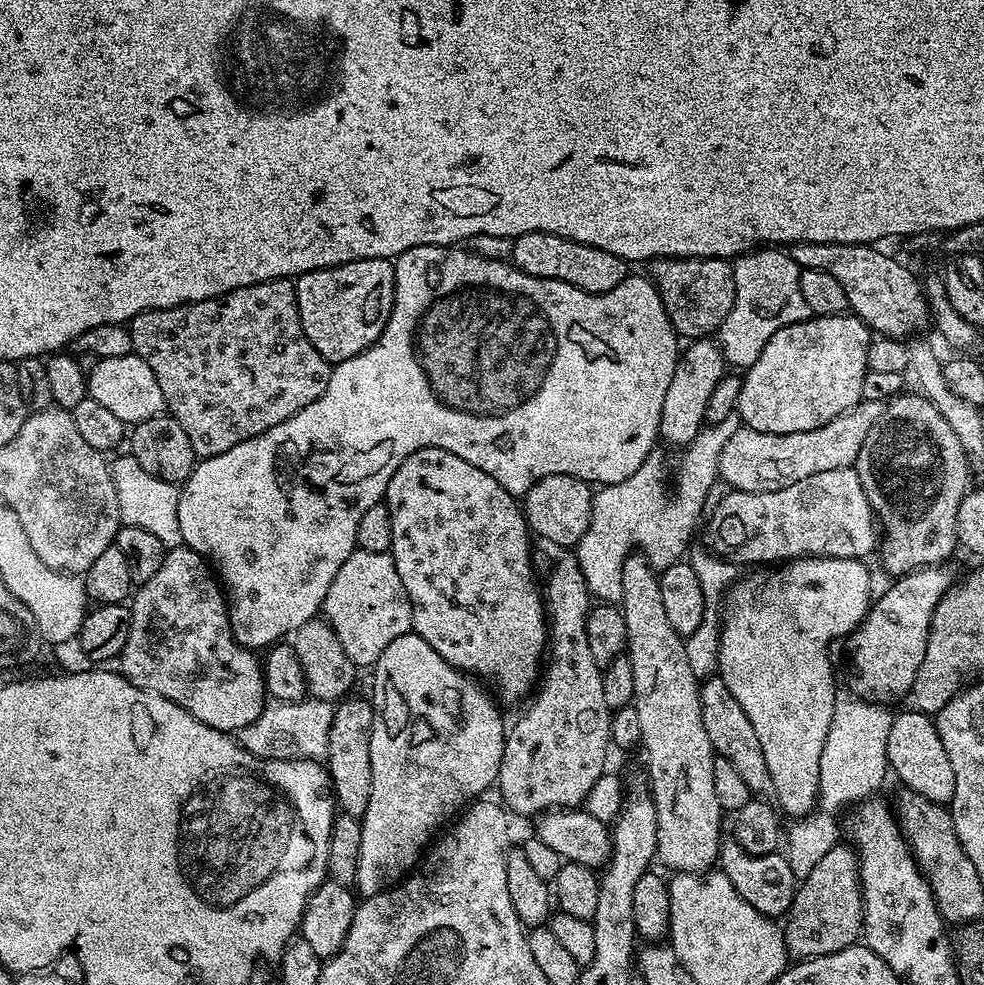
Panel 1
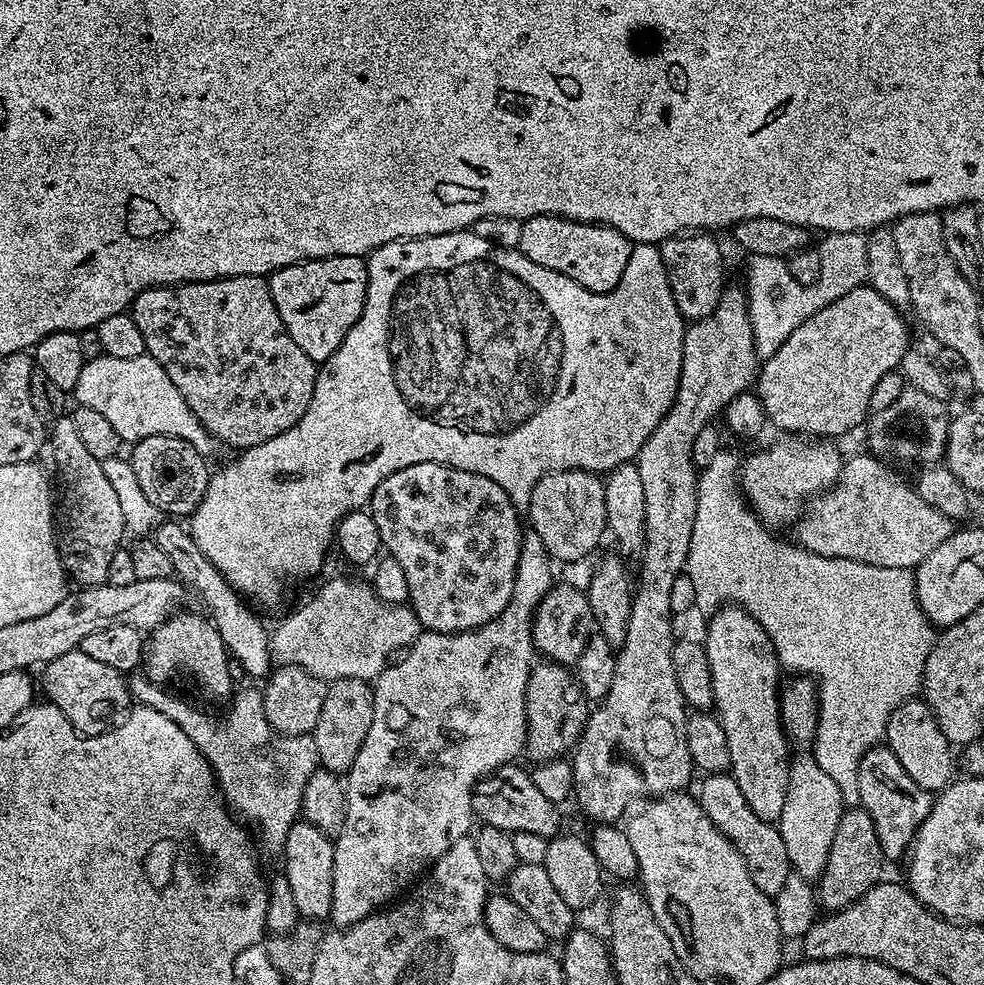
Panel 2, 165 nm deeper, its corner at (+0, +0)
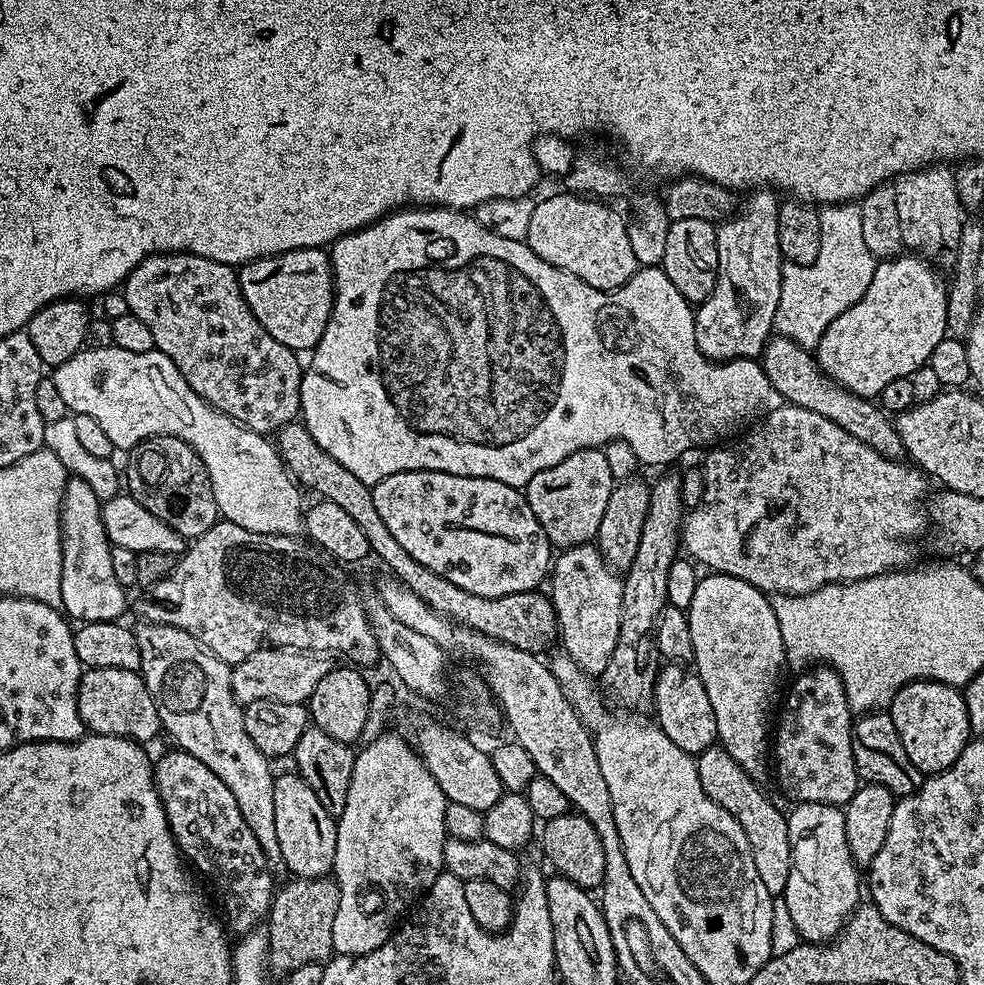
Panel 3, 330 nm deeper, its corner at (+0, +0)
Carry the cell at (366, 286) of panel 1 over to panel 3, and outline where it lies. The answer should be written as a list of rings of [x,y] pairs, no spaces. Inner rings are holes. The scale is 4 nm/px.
[[[303,248],[283,252],[277,256],[263,256],[251,260],[249,264],[239,265],[238,275],[246,306],[250,306],[254,318],[258,318],[262,326],[266,326],[267,332],[273,338],[278,338],[278,342],[282,342],[282,346],[286,346],[291,352],[311,353],[320,343],[322,330],[328,328],[330,310],[334,303],[334,273],[329,253],[324,248]]]

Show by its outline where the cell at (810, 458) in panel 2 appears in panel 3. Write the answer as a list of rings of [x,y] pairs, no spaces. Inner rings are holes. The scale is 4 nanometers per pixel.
[[[785,403],[784,408],[780,407],[773,407],[767,413],[769,416],[765,415],[759,421],[760,425],[757,423],[755,426],[749,427],[739,438],[713,447],[707,453],[709,456],[705,458],[704,464],[702,463],[704,474],[702,502],[697,508],[691,509],[682,520],[683,551],[685,548],[689,552],[685,553],[697,565],[705,564],[708,567],[705,569],[711,570],[713,573],[742,578],[742,582],[750,582],[750,586],[754,586],[762,593],[782,596],[801,596],[827,584],[849,584],[855,580],[870,578],[883,572],[909,567],[913,563],[912,539],[923,528],[926,528],[925,504],[926,497],[929,495],[929,477],[911,463],[883,456],[878,454],[878,450],[870,450],[870,446],[866,446],[866,442],[858,442],[858,438],[854,438],[854,434],[846,434],[846,430],[842,430],[842,426],[834,426],[834,422],[830,418],[816,414],[814,410],[802,409],[791,403]]]

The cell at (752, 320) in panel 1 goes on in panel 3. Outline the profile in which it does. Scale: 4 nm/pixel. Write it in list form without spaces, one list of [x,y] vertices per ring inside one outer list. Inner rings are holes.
[[[859,203],[830,204],[819,209],[822,222],[822,247],[812,264],[781,263],[782,294],[778,294],[778,310],[772,327],[775,335],[784,336],[804,349],[814,350],[826,332],[826,326],[838,318],[870,286],[877,259],[862,239],[862,214]]]

